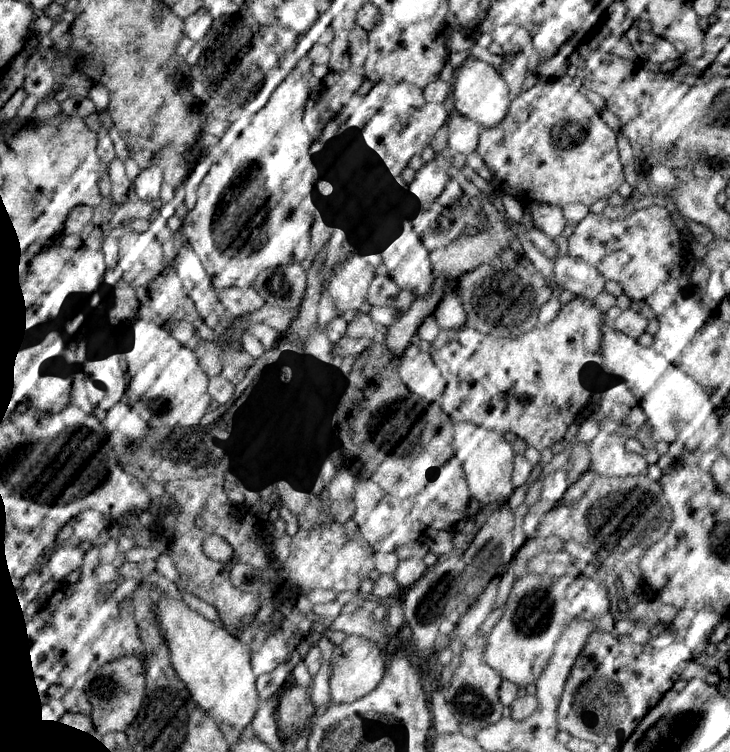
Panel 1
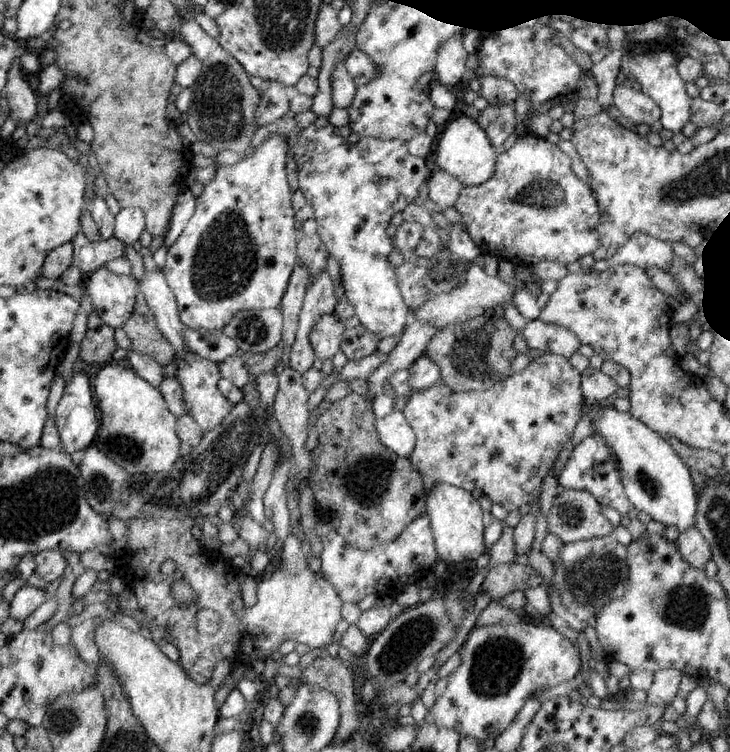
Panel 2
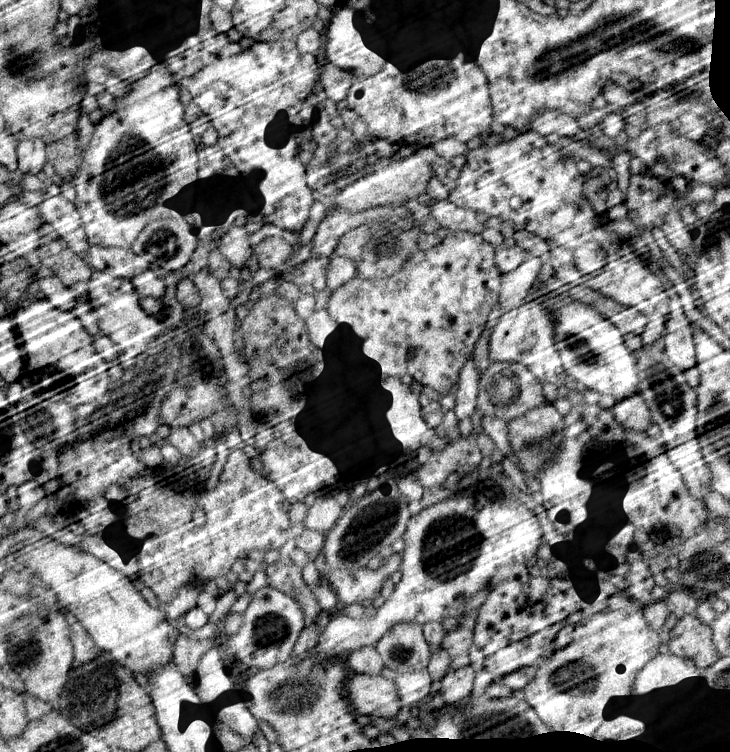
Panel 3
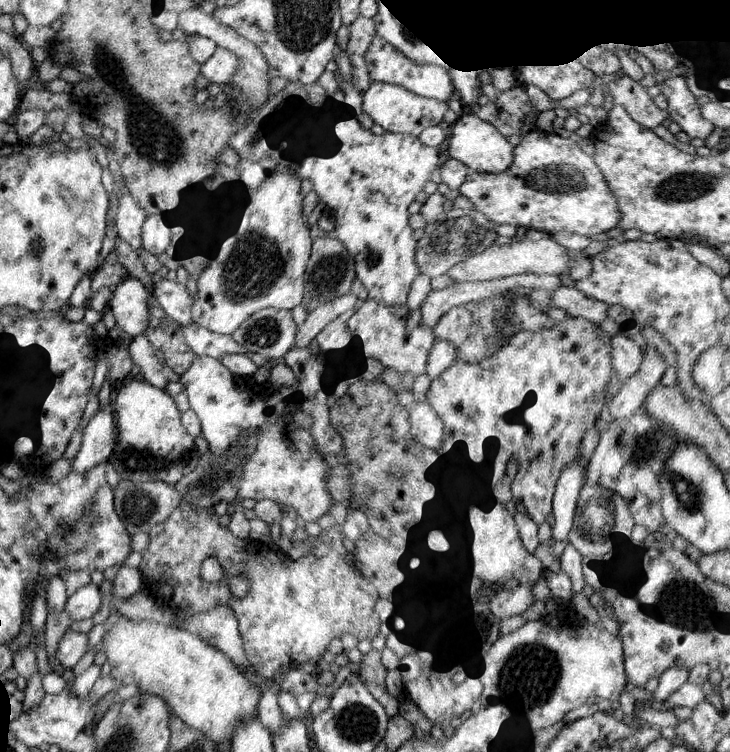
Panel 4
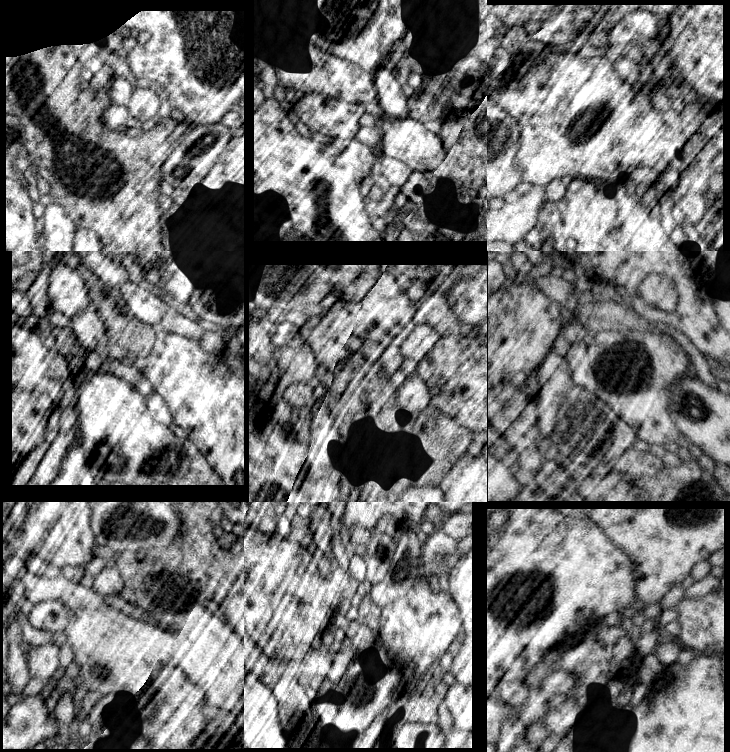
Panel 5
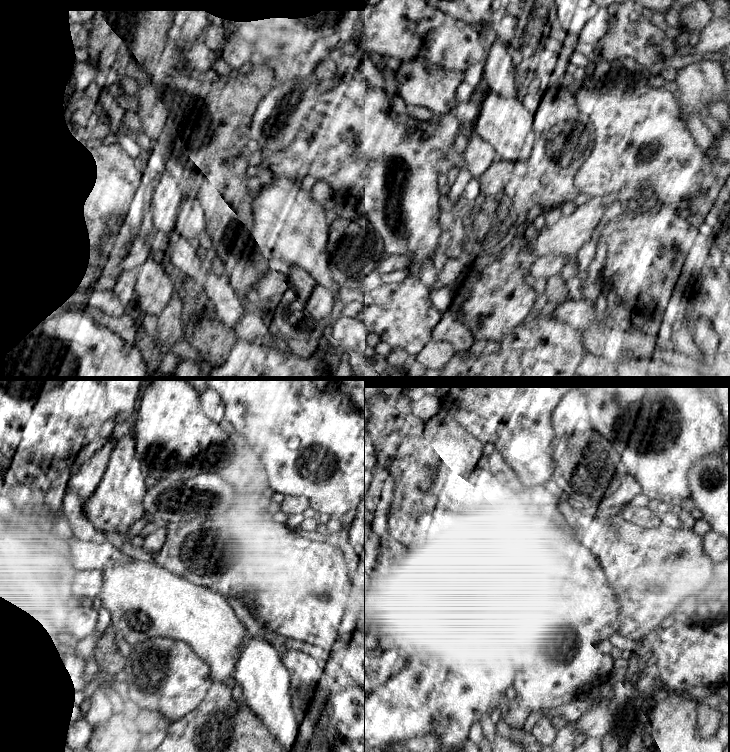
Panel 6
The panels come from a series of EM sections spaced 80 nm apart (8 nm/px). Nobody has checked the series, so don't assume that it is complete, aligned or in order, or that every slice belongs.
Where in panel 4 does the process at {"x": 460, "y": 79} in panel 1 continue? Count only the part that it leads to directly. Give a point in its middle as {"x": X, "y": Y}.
{"x": 477, "y": 145}

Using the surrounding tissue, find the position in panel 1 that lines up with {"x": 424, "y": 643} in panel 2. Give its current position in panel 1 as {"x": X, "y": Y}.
{"x": 462, "y": 588}

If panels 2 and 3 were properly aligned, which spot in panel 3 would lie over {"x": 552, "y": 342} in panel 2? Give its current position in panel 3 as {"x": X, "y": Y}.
{"x": 463, "y": 220}

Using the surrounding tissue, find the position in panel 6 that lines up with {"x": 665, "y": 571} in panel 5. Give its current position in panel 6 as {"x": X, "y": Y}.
{"x": 652, "y": 608}

